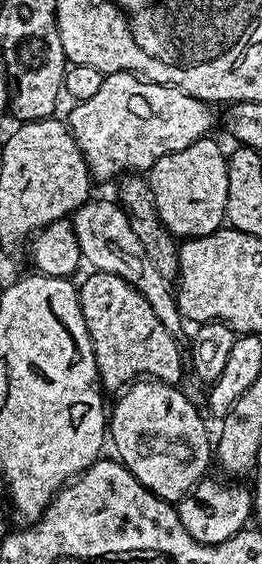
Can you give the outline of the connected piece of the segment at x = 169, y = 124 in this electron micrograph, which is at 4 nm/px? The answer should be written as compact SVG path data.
M138 74L106 75L101 89L89 100L75 102L71 115L65 118L71 134L81 148L87 170L96 183L118 179L128 172L150 171L161 156L169 156L173 152L181 152L181 148L189 148L198 138L206 138L212 133L211 125L217 118L211 115L212 107L208 103L197 100L185 92L172 86L162 86L156 82L149 82Z

